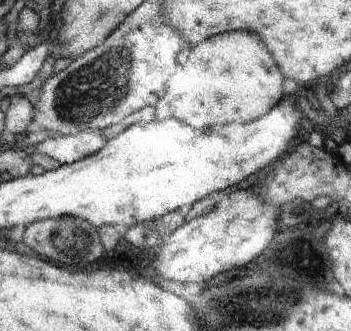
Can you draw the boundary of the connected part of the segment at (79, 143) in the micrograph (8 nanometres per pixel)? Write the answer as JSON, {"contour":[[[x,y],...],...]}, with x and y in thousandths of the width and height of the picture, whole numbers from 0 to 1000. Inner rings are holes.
{"contour":[[[242,393],[211,411],[142,408],[131,426],[83,453],[131,468],[182,498],[282,462],[302,432],[308,414],[296,414],[285,396]]]}

